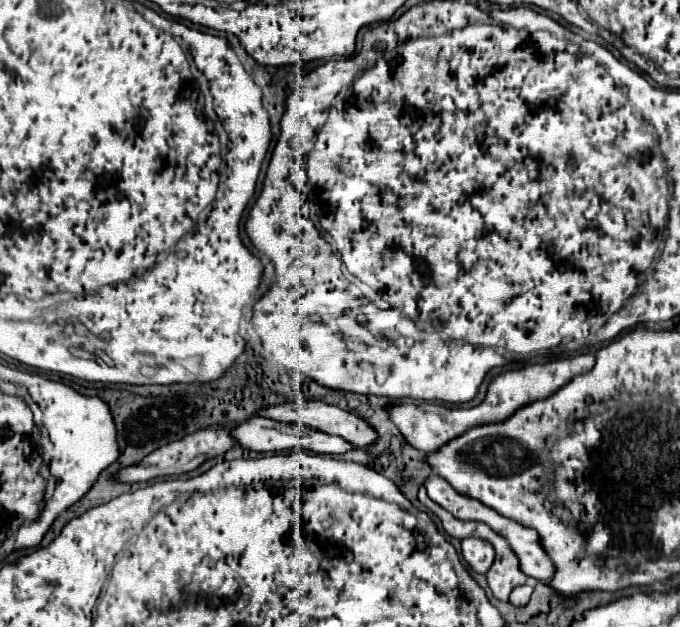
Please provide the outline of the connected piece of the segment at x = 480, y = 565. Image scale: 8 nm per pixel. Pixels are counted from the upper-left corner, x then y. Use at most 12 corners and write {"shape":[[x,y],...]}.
{"shape":[[479,537],[463,539],[463,557],[477,573],[489,571],[495,549]]}

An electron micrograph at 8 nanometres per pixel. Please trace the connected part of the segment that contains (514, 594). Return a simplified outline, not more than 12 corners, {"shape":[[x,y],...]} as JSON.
{"shape":[[519,585],[511,591],[509,601],[517,607],[527,605],[533,589]]}

